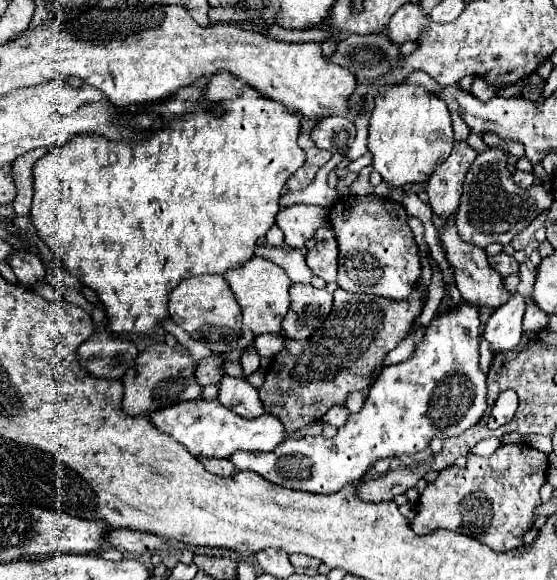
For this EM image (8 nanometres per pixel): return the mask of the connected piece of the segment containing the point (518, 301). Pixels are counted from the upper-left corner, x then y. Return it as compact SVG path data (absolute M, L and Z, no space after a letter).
M514 294L508 304L496 308L482 330L482 338L490 344L492 356L498 352L510 352L518 346L522 338L522 314L524 300L520 294Z

